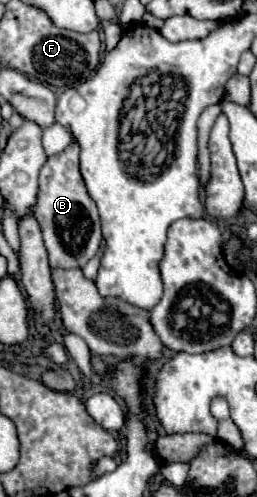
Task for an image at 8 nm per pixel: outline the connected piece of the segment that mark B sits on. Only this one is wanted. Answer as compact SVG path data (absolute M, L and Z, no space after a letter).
M70 144L62 154L50 156L40 170L38 202L34 206L36 220L42 228L44 246L48 250L50 268L84 268L100 248L100 218L92 198L86 192L82 174L78 170L78 144Z

